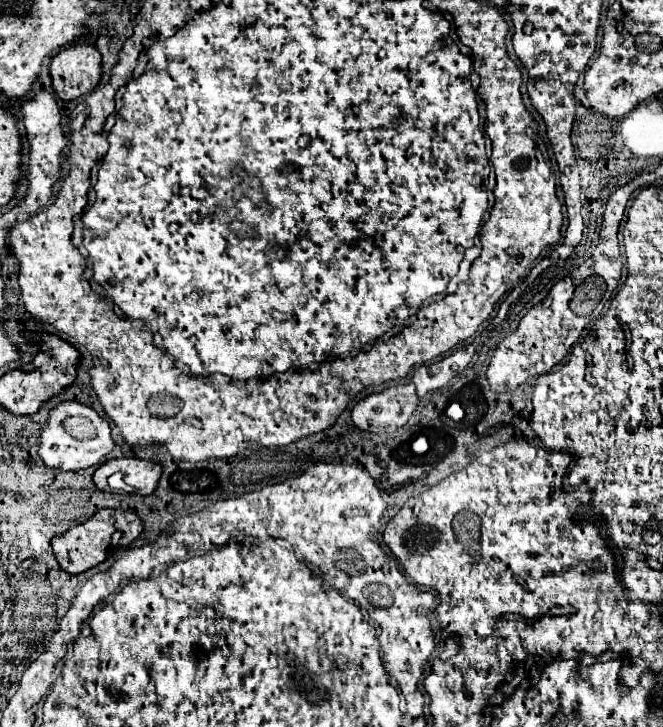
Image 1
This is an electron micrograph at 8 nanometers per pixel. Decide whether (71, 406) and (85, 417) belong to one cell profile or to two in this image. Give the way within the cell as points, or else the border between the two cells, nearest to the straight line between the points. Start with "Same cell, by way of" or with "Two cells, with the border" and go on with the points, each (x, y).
Same cell, by way of (80, 409)

